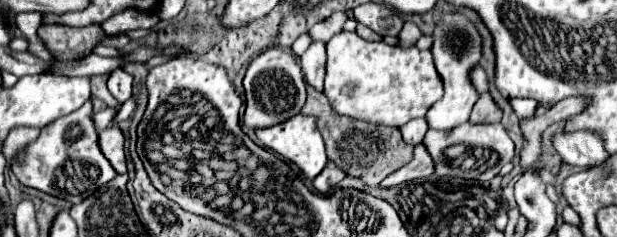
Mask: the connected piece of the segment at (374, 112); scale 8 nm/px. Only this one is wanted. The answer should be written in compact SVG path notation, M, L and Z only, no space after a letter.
M342 31L326 43L324 93L338 115L372 125L402 127L416 117L424 117L432 103L442 97L442 81L430 51L370 43L356 33Z

